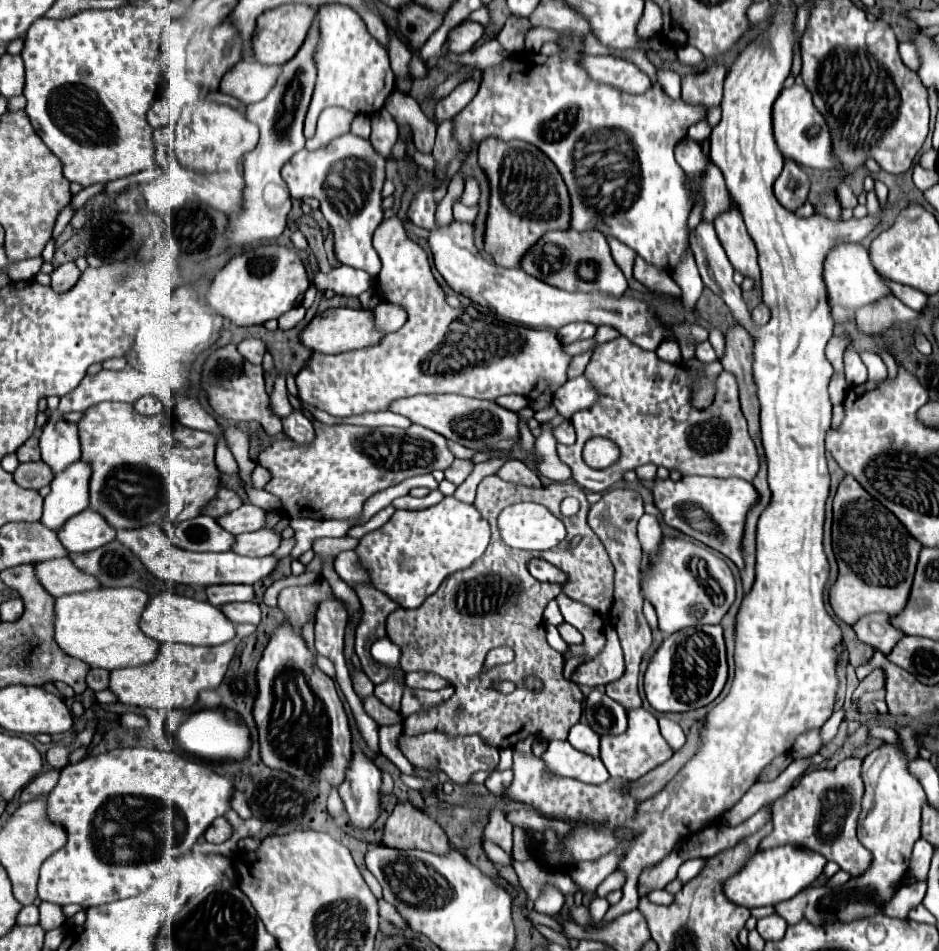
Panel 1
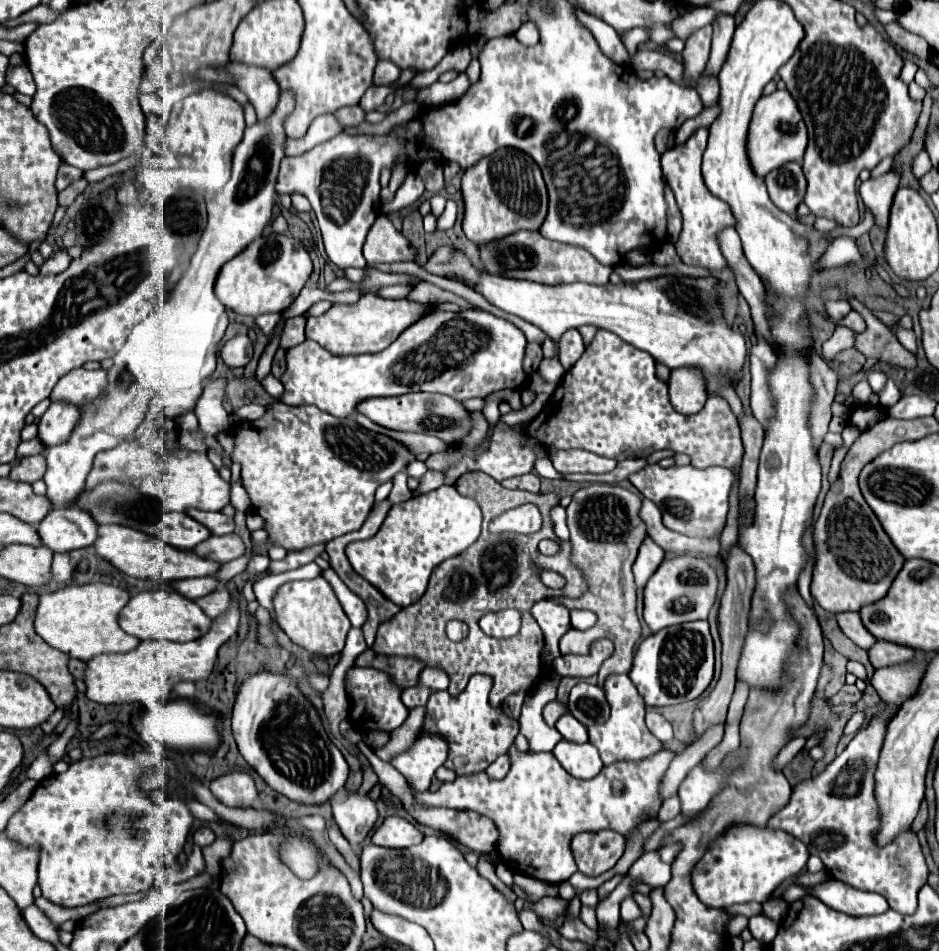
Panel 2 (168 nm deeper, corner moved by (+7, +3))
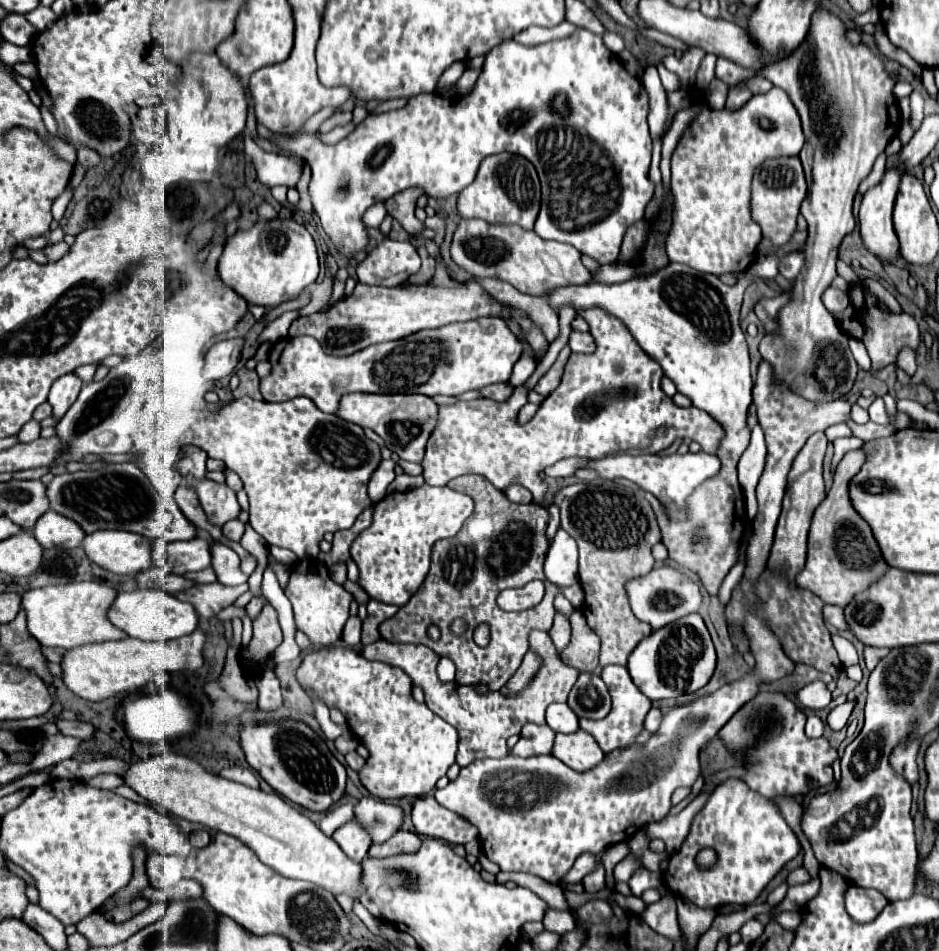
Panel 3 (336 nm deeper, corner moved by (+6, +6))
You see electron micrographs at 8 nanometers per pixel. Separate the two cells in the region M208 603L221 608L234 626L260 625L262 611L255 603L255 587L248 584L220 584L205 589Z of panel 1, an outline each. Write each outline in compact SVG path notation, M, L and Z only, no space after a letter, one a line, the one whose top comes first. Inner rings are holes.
M220 584L205 589L208 603L219 608L228 603L255 602L255 587L248 584Z
M255 602L228 603L220 608L234 626L241 624L260 625L262 622L260 605Z

